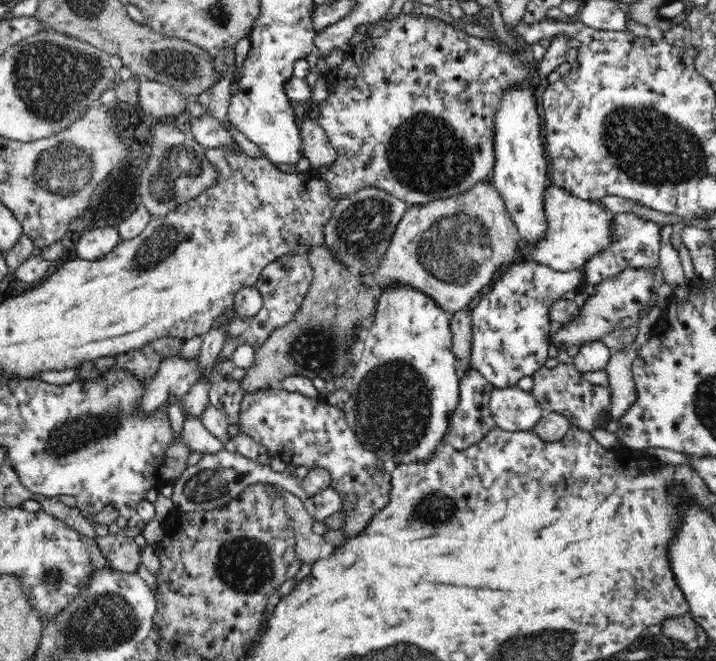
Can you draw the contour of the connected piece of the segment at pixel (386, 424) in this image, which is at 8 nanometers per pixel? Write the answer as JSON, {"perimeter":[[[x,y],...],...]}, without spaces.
{"perimeter":[[[389,285],[381,290],[378,299],[375,304],[374,320],[368,327],[368,335],[364,342],[364,349],[360,361],[356,363],[355,370],[349,379],[349,391],[350,398],[345,402],[344,412],[348,425],[355,432],[358,440],[362,443],[362,446],[373,452],[381,461],[390,464],[400,464],[400,462],[420,462],[420,460],[426,460],[430,458],[430,454],[436,450],[436,446],[443,442],[444,434],[449,427],[450,412],[456,408],[458,402],[458,388],[460,379],[456,375],[457,356],[454,354],[452,348],[452,329],[450,326],[450,314],[443,308],[440,308],[436,304],[433,298],[430,298],[422,291],[410,286],[410,285]]]}

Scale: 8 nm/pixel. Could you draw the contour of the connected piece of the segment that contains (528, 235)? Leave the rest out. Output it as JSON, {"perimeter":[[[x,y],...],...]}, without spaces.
{"perimeter":[[[518,87],[505,92],[495,116],[494,153],[496,162],[492,185],[500,193],[518,234],[526,246],[537,245],[548,230],[544,192],[550,186],[549,160],[545,153],[543,119],[538,91]]]}

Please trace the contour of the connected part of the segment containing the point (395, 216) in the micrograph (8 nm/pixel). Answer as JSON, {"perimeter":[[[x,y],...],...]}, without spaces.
{"perimeter":[[[367,187],[348,198],[338,200],[333,216],[322,226],[322,247],[326,247],[336,262],[352,271],[357,278],[373,275],[379,269],[394,231],[404,217],[409,204],[384,190]]]}

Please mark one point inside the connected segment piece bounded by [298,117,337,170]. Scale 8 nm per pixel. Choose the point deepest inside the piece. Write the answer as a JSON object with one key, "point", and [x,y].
{"point":[317,149]}

